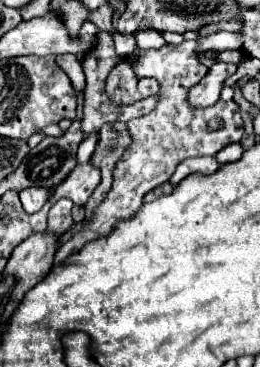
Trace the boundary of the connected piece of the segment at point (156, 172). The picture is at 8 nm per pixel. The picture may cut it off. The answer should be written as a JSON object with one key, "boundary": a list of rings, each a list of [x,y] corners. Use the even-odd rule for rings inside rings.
{"boundary":[[[190,40],[190,42],[182,42],[178,46],[166,44],[160,50],[146,50],[144,52],[138,48],[138,50],[134,50],[134,54],[130,54],[126,58],[126,62],[130,62],[132,70],[138,76],[158,80],[160,100],[150,114],[126,122],[128,134],[132,136],[132,144],[126,148],[124,156],[114,166],[114,182],[112,182],[110,192],[94,208],[90,220],[82,226],[82,230],[76,232],[68,242],[64,242],[58,248],[54,264],[64,262],[68,258],[68,254],[82,248],[86,242],[110,234],[110,230],[114,228],[114,224],[118,220],[126,220],[126,218],[134,216],[134,212],[142,206],[144,196],[152,188],[168,182],[170,176],[174,174],[176,166],[182,160],[186,160],[188,156],[214,156],[224,146],[242,140],[244,124],[242,124],[240,108],[236,102],[218,100],[210,108],[194,108],[188,104],[188,90],[194,84],[198,84],[208,72],[208,68],[198,60],[194,48],[196,48],[196,42]],[[214,116],[224,118],[224,126],[220,130],[210,132],[206,122],[208,122],[208,118],[214,118]]]}

